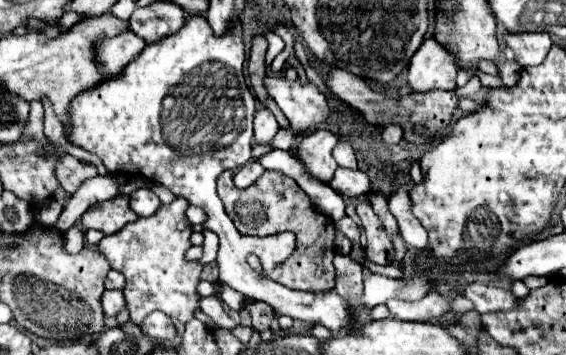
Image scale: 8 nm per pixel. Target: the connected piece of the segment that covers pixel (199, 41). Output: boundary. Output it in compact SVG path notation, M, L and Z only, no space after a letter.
M189 16L181 32L163 38L161 42L147 44L141 54L129 62L123 72L115 78L109 78L73 98L69 104L69 126L65 126L67 144L85 148L97 154L103 166L113 174L125 176L143 176L147 180L159 182L167 186L175 196L185 198L187 202L201 206L207 214L207 222L203 226L219 236L219 282L231 286L247 298L261 300L269 304L277 314L287 314L295 320L307 320L313 324L321 324L329 328L333 334L347 328L351 322L349 304L341 300L341 296L333 290L329 292L299 292L289 290L261 274L255 274L247 264L247 256L255 254L257 258L279 258L279 262L287 260L295 250L293 232L273 234L269 238L253 238L241 234L233 220L227 216L221 200L215 192L217 176L231 168L237 170L251 160L251 138L253 138L253 114L255 114L255 96L249 92L243 78L243 42L241 42L241 24L237 24L231 32L217 38L213 36L205 16Z

